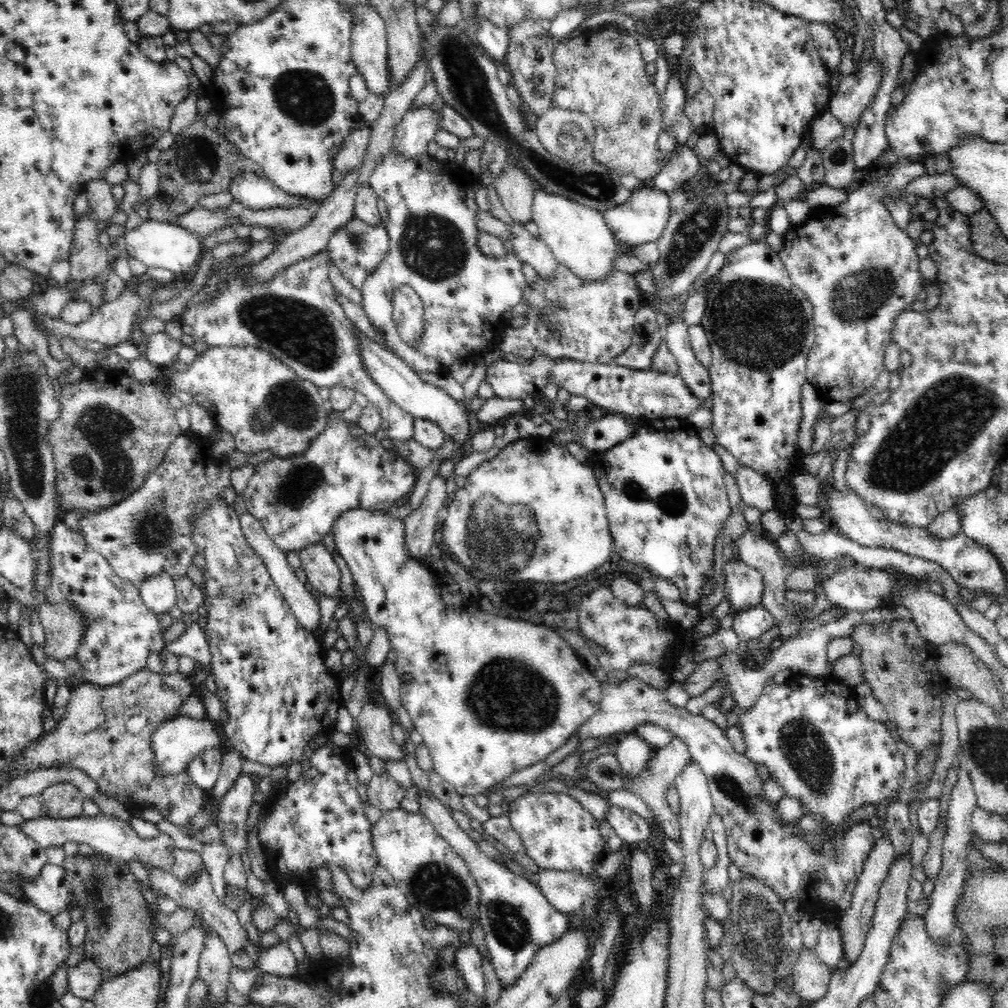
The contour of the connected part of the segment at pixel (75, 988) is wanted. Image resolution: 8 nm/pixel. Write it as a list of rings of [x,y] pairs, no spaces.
[[[88,959],[70,967],[67,974],[69,990],[84,1000],[92,1000],[102,982],[101,968]]]

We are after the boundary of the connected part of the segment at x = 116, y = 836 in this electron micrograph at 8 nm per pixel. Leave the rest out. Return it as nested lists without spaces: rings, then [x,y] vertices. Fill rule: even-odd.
[[[102,813],[94,817],[82,815],[72,819],[34,818],[34,820],[23,821],[15,828],[20,829],[42,849],[48,849],[50,846],[62,847],[66,842],[76,842],[88,844],[94,852],[107,856],[115,863],[127,864],[129,861],[136,861],[146,869],[156,867],[164,871],[170,871],[174,863],[173,855],[176,846],[168,834],[160,834],[151,840],[144,840],[135,833],[129,822],[108,817]]]

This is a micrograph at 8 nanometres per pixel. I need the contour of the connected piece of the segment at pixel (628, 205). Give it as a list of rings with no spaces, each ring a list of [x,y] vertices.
[[[645,183],[640,188],[633,189],[626,202],[605,210],[602,215],[604,215],[606,224],[618,242],[626,242],[632,246],[654,242],[662,236],[670,217],[669,198],[669,192],[655,189],[649,183]]]

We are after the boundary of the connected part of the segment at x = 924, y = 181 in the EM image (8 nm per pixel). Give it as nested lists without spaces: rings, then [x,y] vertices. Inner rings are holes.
[[[950,171],[941,174],[922,175],[911,180],[904,189],[915,196],[925,196],[933,200],[943,198],[946,192],[954,190],[956,186],[962,186],[962,181],[952,175]]]

